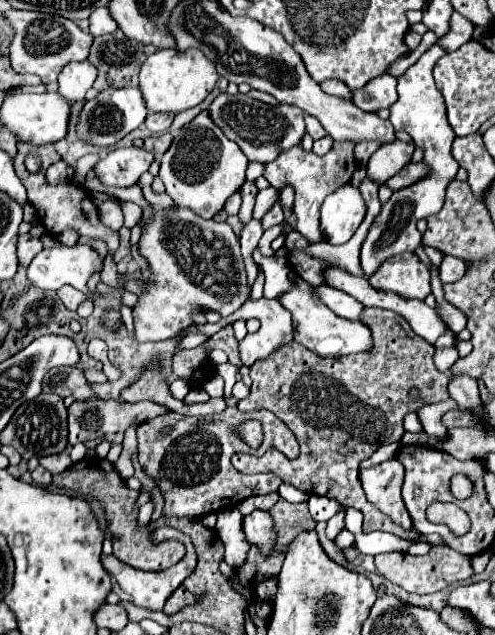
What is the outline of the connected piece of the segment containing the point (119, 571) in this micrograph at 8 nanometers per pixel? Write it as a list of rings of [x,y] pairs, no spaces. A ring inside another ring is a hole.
[[[159,528],[159,530],[153,530],[151,532],[151,540],[153,542],[163,542],[163,540],[179,540],[183,546],[185,546],[185,558],[181,558],[181,562],[173,564],[171,568],[167,570],[161,570],[161,572],[143,572],[143,570],[137,570],[137,568],[131,568],[127,564],[123,564],[121,560],[117,560],[115,556],[101,556],[101,562],[103,562],[103,568],[117,580],[117,584],[121,586],[123,592],[127,592],[131,598],[133,598],[133,604],[135,606],[143,606],[143,608],[149,608],[149,610],[163,610],[163,604],[167,602],[167,598],[181,586],[181,582],[185,580],[185,576],[191,574],[191,570],[195,568],[197,564],[197,554],[193,550],[193,544],[191,540],[175,530],[175,528]]]

